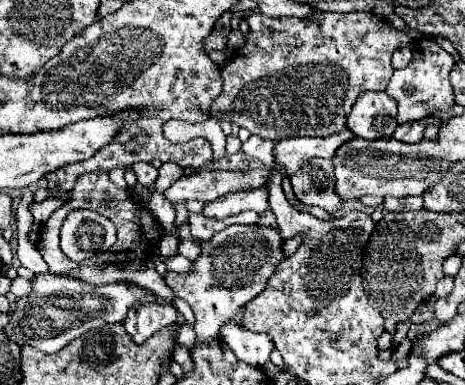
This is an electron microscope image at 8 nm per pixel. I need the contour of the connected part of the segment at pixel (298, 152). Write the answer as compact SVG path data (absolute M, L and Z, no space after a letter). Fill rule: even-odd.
M345 129L337 135L329 137L295 137L295 139L283 139L273 149L273 159L283 167L287 175L293 175L303 163L307 163L313 157L333 159L335 149L343 145L345 141L353 139L355 135Z

